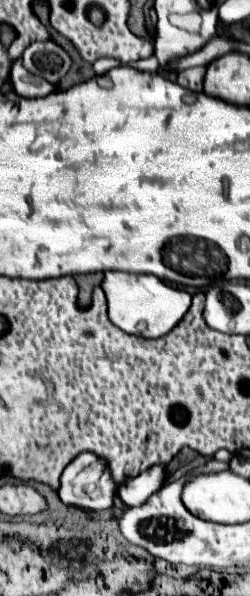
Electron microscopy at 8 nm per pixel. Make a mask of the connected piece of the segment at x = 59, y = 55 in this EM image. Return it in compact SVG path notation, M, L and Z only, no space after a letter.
M32 42L22 54L22 64L28 72L58 82L70 70L72 60L56 42Z

